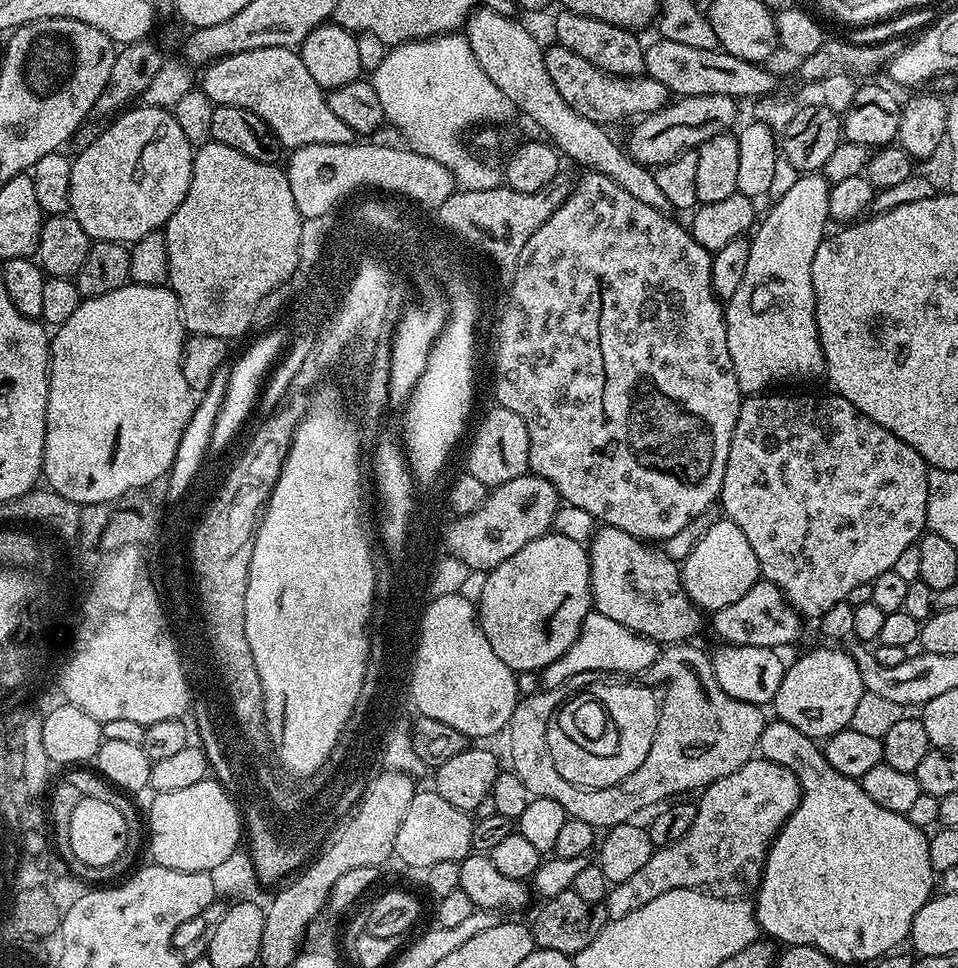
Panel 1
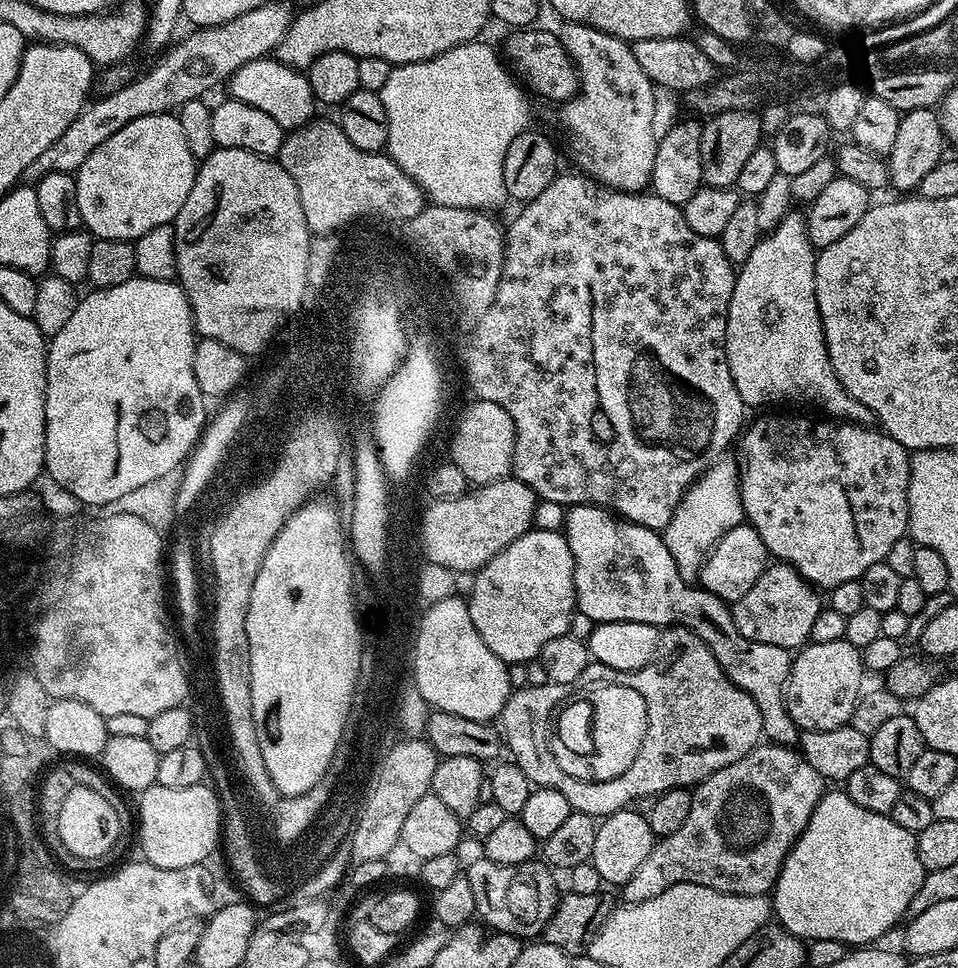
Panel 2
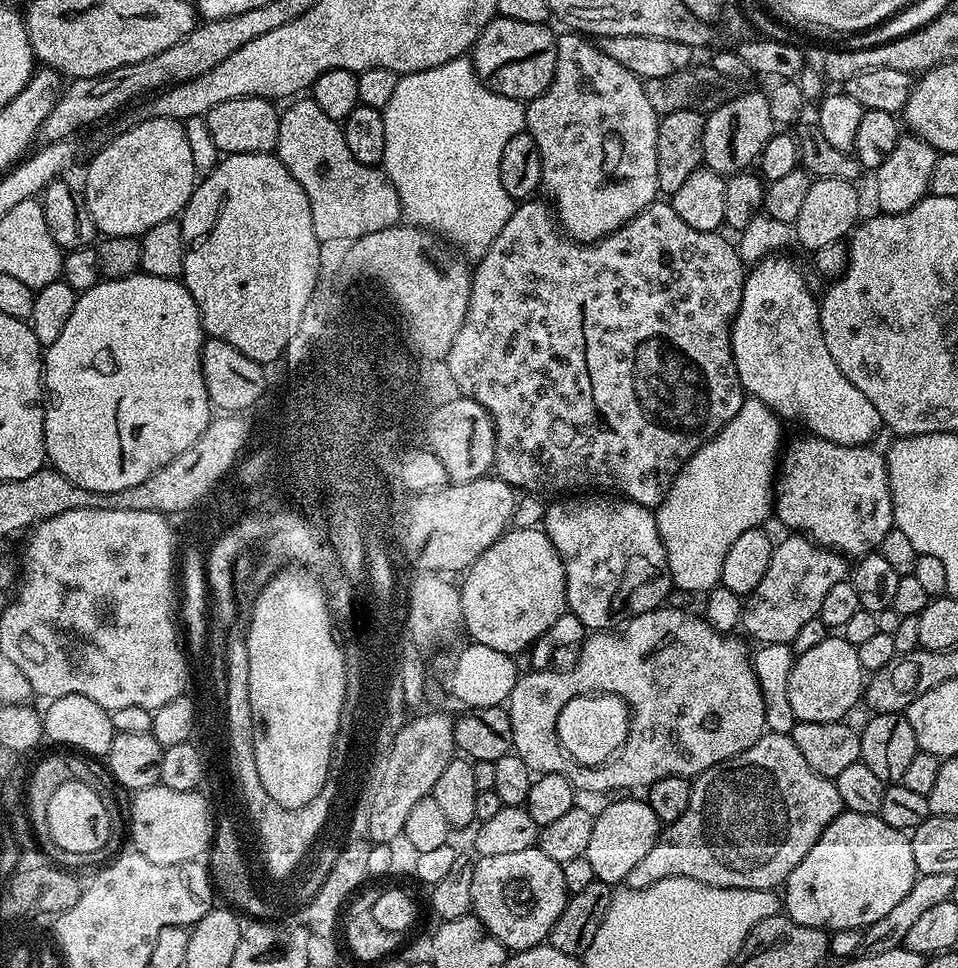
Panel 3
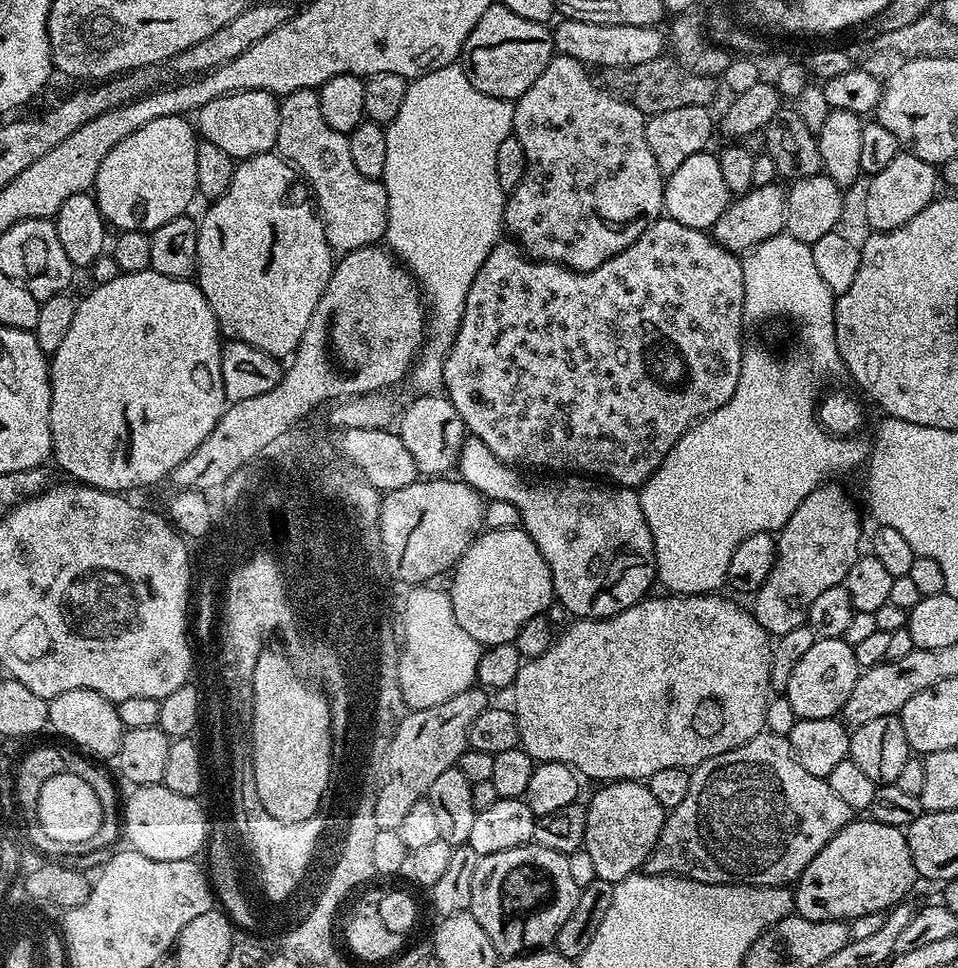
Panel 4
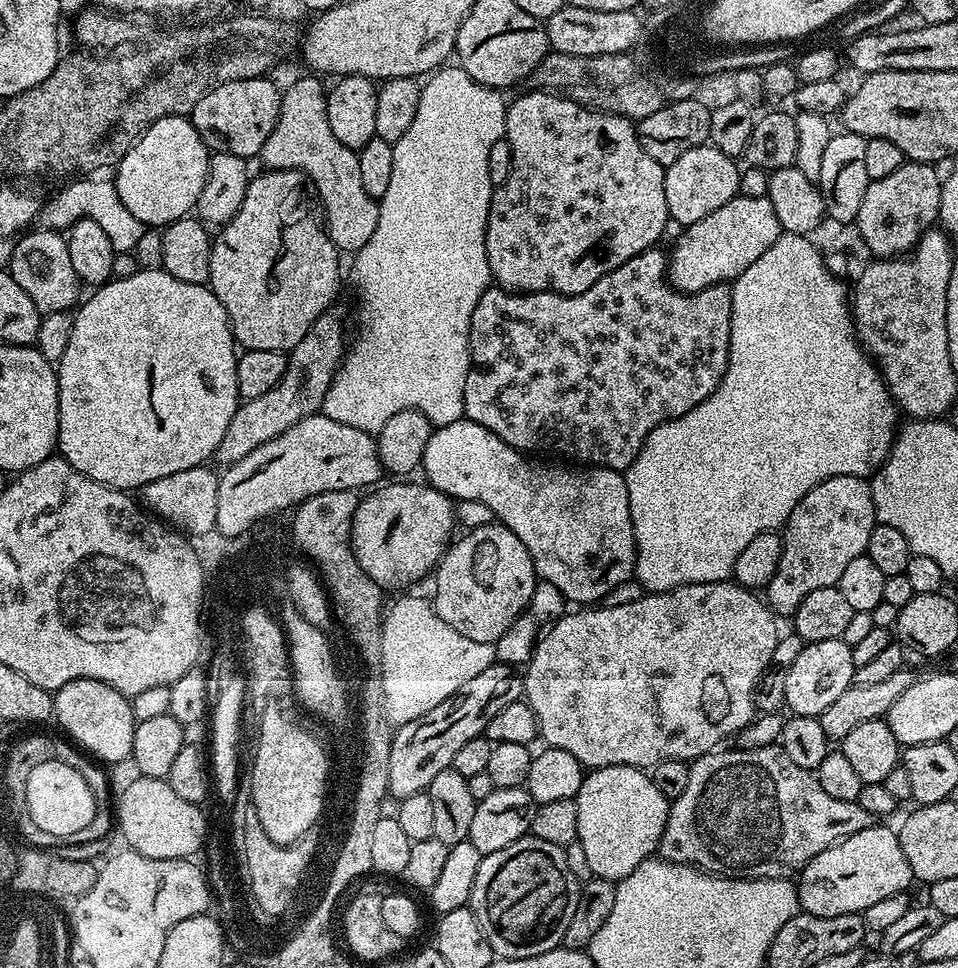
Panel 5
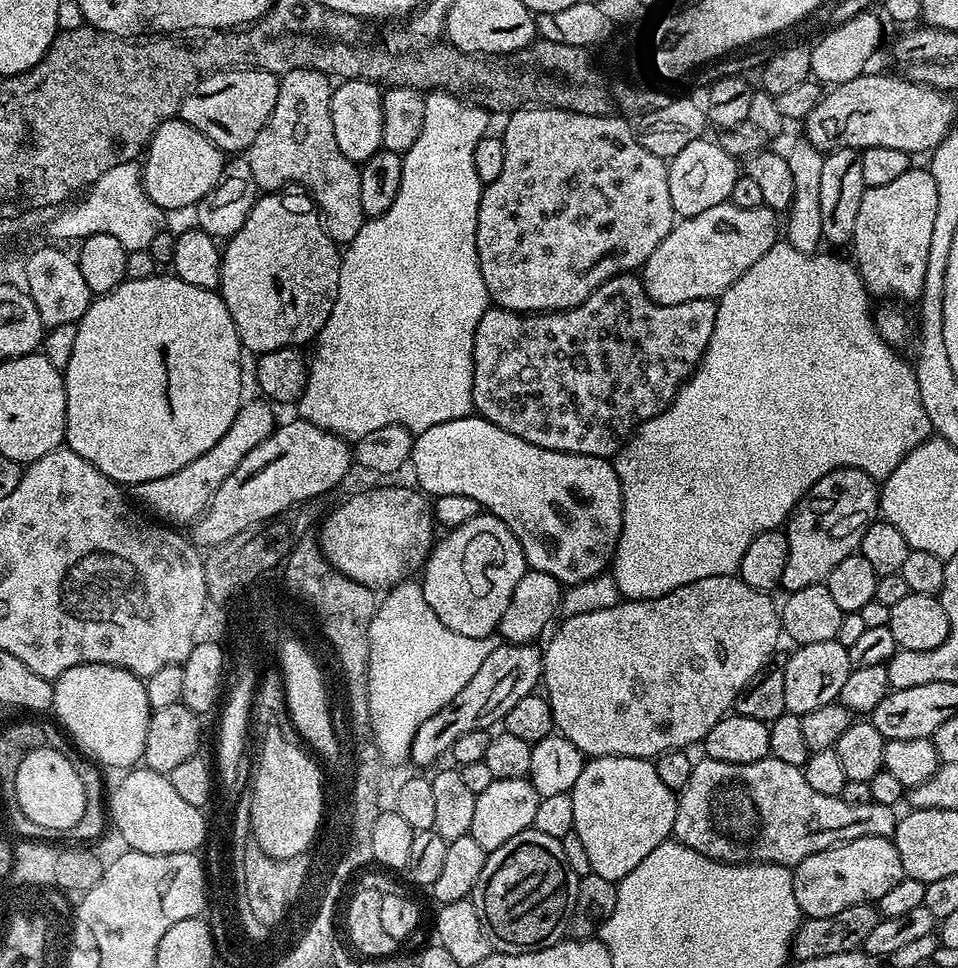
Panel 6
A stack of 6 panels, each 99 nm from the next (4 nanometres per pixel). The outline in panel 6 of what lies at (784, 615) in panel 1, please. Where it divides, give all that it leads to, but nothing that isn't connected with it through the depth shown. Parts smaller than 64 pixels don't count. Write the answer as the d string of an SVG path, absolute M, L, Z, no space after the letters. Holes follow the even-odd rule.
M836 468L818 482L814 482L811 490L796 503L796 508L786 521L788 557L786 570L782 570L780 588L785 593L790 593L806 590L806 586L825 583L830 570L834 570L834 566L838 566L842 558L853 555L859 549L862 533L870 527L873 520L877 519L879 507L880 489L877 481L870 479L866 473L857 468Z

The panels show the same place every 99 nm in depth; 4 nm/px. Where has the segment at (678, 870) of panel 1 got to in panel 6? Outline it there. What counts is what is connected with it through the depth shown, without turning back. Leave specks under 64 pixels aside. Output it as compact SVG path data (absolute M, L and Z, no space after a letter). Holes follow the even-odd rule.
M700 758L693 763L690 782L678 794L676 802L676 817L672 827L672 836L680 843L690 846L690 850L698 850L698 854L706 854L706 858L711 860L720 860L723 864L781 864L783 868L795 869L796 865L801 864L810 854L818 854L827 848L835 848L838 844L848 844L858 838L892 838L896 834L896 822L898 812L896 808L882 806L881 804L851 805L844 801L840 796L831 796L830 794L818 794L818 790L813 790L810 782L806 782L803 768L790 766L790 762L782 762L775 758L759 760L758 762L718 762Z

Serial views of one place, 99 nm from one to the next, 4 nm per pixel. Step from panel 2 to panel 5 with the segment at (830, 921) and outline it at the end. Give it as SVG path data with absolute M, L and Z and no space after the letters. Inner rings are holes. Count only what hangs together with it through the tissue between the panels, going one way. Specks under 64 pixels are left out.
M879 826L858 830L858 834L850 834L834 846L822 850L822 854L818 854L810 863L804 865L799 876L801 909L815 916L837 916L855 912L863 914L867 908L874 906L874 902L879 902L882 898L890 898L890 894L908 892L911 884L914 884L910 862L906 862L906 854L902 854L899 835L893 829L891 832L890 829Z

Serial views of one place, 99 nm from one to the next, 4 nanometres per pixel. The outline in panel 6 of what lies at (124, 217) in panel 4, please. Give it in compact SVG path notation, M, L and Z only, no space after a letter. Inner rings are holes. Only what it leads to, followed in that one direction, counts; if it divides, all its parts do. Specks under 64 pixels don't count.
M179 118L168 120L148 141L142 160L145 194L163 210L191 209L225 175L224 160L225 153L197 128Z

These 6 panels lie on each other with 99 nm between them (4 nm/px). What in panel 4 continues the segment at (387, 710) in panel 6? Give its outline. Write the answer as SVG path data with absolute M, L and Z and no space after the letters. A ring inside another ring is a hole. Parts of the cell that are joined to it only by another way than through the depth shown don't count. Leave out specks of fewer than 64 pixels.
M425 586L408 600L408 645L400 650L398 678L402 698L412 710L433 708L473 687L482 655L482 645L458 626L447 591L432 587Z

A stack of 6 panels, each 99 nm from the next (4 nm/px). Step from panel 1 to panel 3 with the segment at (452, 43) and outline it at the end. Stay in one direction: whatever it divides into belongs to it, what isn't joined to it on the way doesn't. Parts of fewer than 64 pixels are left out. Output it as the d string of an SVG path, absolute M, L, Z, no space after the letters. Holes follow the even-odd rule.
M468 58L451 60L442 66L434 66L430 70L401 75L398 87L394 89L394 95L390 97L390 102L386 102L386 106L382 110L386 126L386 150L384 151L382 171L390 178L394 190L398 190L403 219L417 228L425 229L437 237L443 238L449 245L459 249L469 261L481 260L486 254L486 250L490 250L490 242L494 242L494 238L498 238L502 226L506 226L506 222L510 222L510 214L517 206L517 201L512 200L510 194L506 194L506 189L502 187L500 163L502 162L502 150L506 150L506 142L510 142L510 138L514 134L525 131L524 110L525 105L521 101L491 92L476 76L476 71L472 68L472 61Z

